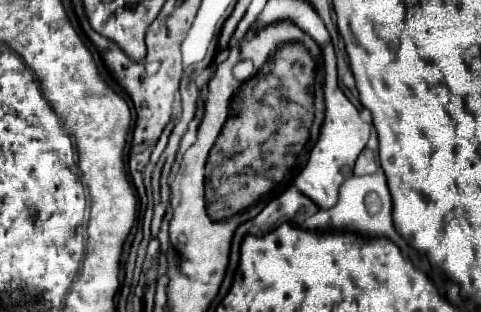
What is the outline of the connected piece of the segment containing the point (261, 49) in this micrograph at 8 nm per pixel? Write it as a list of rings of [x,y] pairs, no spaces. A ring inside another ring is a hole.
[[[282,21],[260,29],[250,41],[240,41],[240,59],[252,59],[254,73],[258,73],[258,69],[262,69],[262,65],[266,63],[268,55],[284,43],[302,43],[304,47],[314,47],[314,55],[320,55],[320,47],[306,33],[302,33],[296,25]]]

